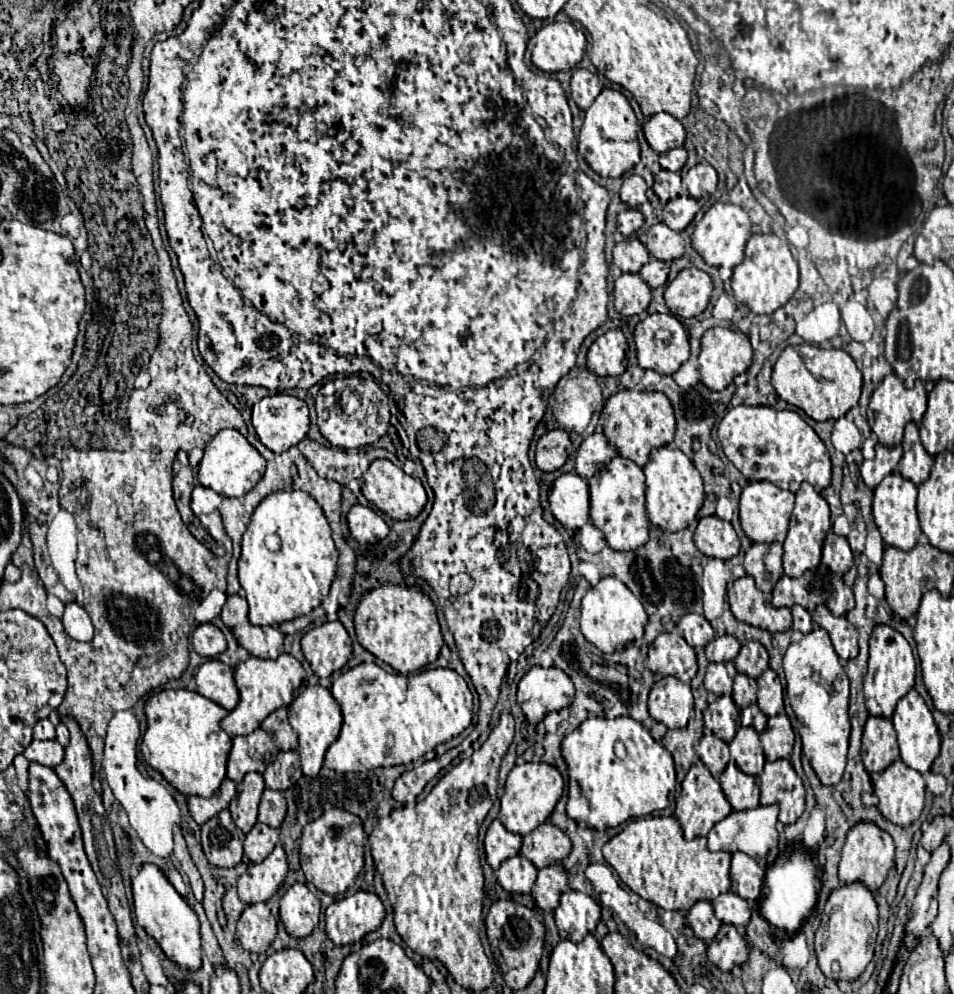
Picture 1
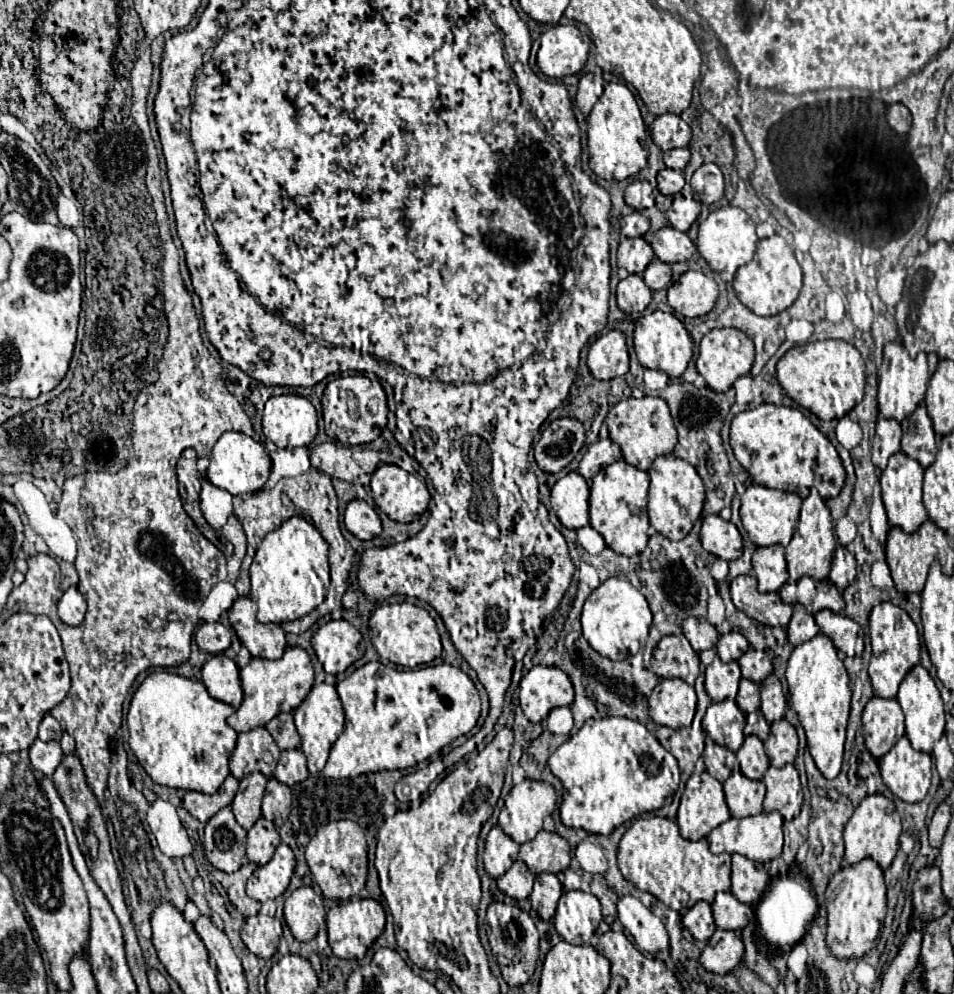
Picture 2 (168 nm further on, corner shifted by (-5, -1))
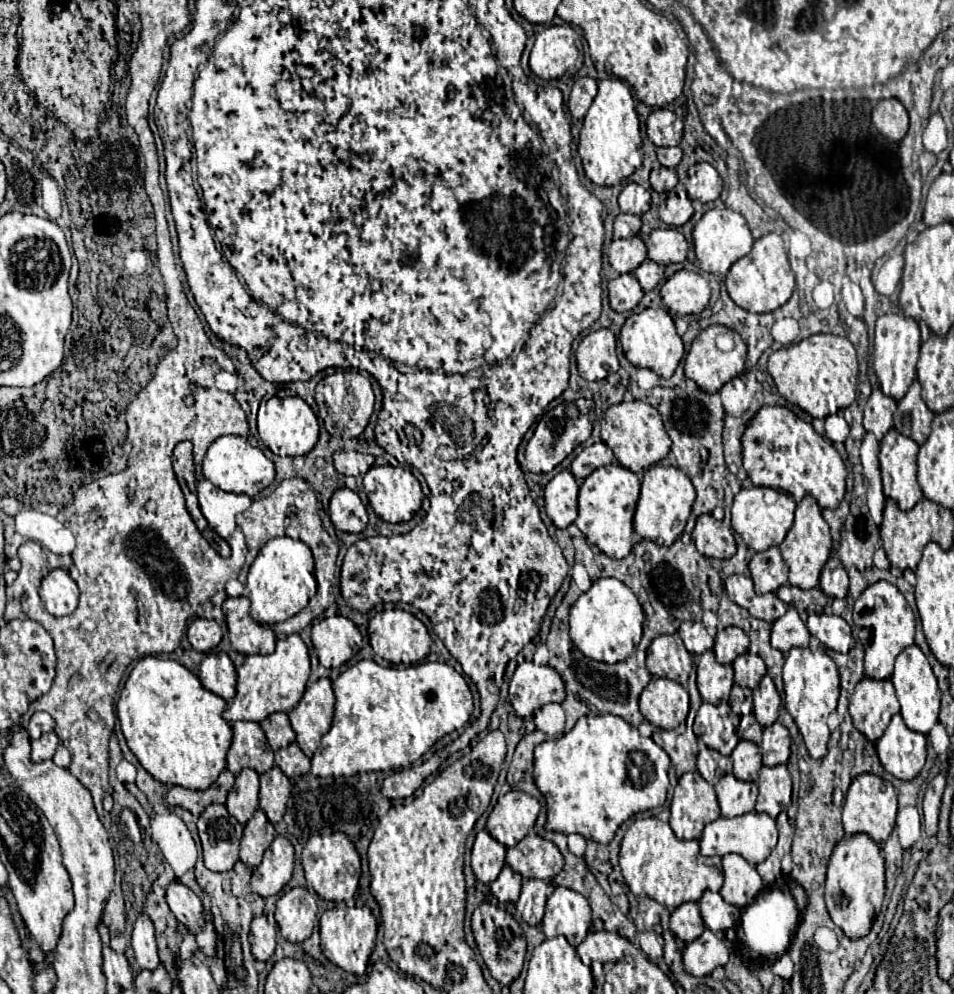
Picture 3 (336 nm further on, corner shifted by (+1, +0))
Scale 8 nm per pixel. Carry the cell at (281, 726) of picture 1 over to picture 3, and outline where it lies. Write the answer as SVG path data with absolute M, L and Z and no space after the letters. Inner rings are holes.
M273 713L267 719L263 719L259 725L265 731L267 741L269 741L273 751L277 751L277 749L281 749L285 745L291 745L295 741L295 733L293 733L293 729L289 725L287 713Z

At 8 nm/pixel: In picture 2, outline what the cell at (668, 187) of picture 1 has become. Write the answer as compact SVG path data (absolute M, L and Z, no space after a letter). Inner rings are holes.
M665 168L657 174L657 188L661 194L665 196L673 196L677 194L681 188L683 188L685 180L683 180L683 172L681 170L671 170L671 168Z

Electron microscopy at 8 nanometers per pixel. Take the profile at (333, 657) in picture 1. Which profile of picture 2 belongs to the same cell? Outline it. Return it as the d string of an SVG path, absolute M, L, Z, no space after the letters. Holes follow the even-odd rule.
M331 620L321 626L311 640L319 662L327 674L345 672L365 654L361 632L347 620Z

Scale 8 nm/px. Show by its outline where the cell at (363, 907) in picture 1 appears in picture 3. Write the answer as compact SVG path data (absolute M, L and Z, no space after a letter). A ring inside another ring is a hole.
M337 905L329 911L325 911L320 917L320 947L323 955L339 965L341 969L363 975L367 969L369 955L375 947L375 937L377 937L377 919L373 917L369 907L347 907L347 905Z

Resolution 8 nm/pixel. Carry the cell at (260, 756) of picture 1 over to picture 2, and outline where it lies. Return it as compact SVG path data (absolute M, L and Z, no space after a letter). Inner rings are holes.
M255 728L239 734L237 748L229 760L229 768L231 768L231 774L239 780L251 772L261 772L269 778L275 770L277 760L279 760L279 748L271 738L271 734L265 728ZM267 752L273 756L271 764L263 760Z

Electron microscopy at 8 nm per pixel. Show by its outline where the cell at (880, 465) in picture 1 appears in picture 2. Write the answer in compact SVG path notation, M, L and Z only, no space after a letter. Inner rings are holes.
M879 414L875 438L873 438L873 464L883 470L883 466L887 466L887 458L899 450L901 450L901 426L899 426L899 422Z

